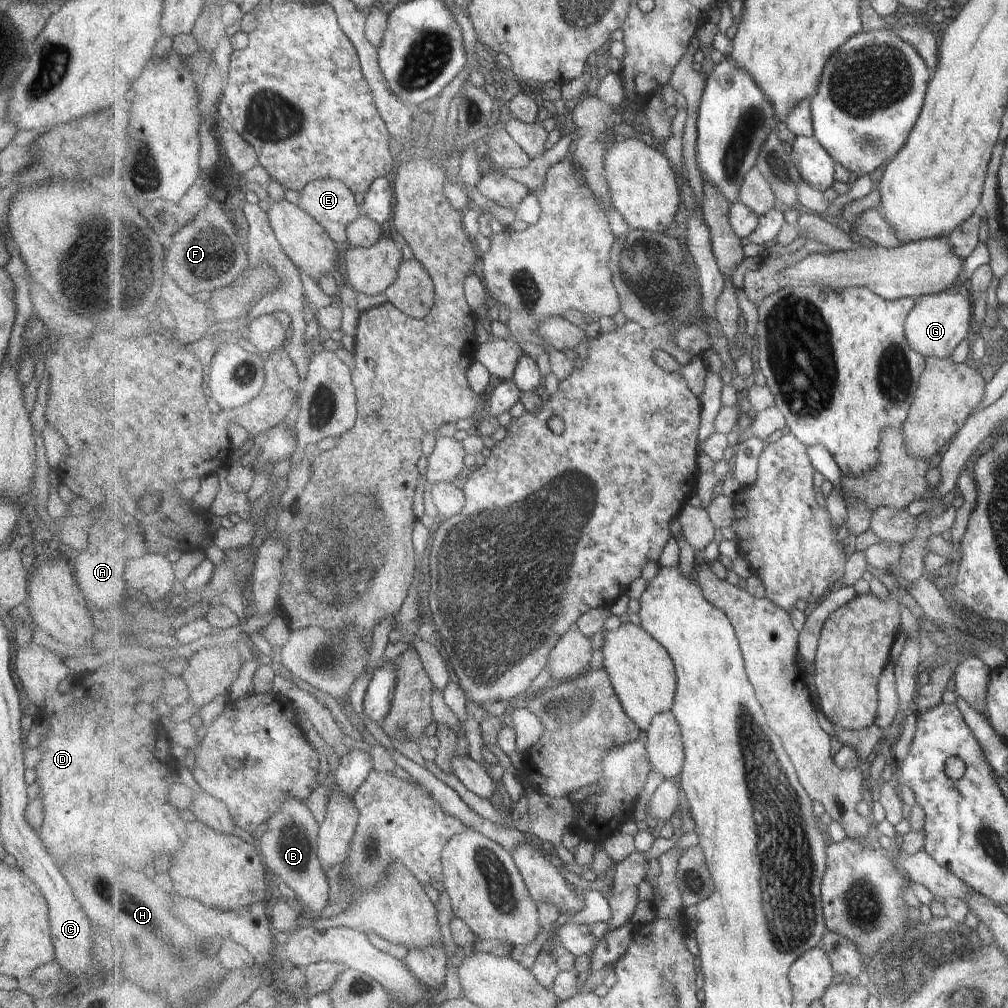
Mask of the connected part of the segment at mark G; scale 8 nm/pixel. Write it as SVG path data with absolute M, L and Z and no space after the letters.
M945 290L934 295L925 295L917 300L911 312L904 322L904 337L908 345L919 352L923 358L935 357L947 359L953 352L953 348L965 338L967 328L972 323L972 308L966 299L957 294L955 290Z

